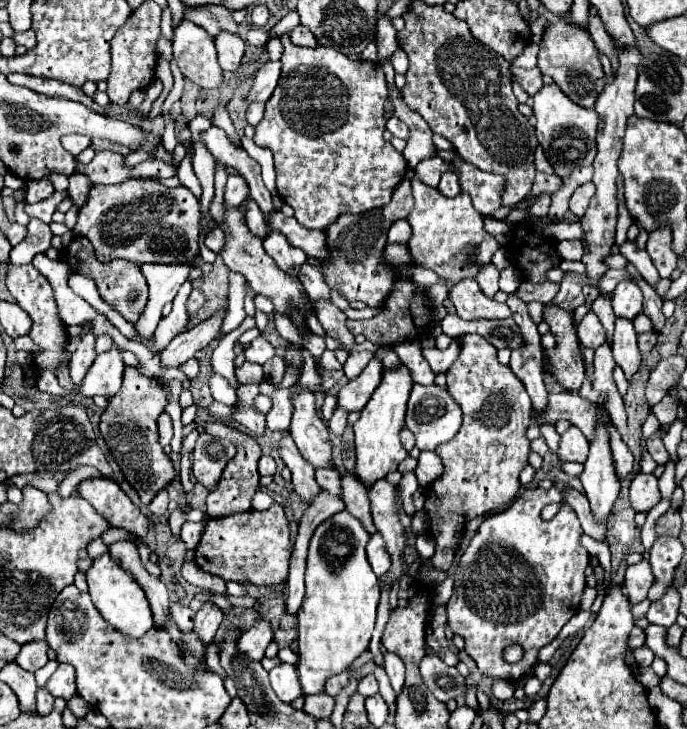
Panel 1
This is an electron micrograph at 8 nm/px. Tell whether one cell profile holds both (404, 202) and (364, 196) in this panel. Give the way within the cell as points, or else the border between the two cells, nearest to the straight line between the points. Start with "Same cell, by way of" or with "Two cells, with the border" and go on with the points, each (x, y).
Two cells, with the border (325, 230), (342, 215), (362, 214), (378, 207), (385, 207), (390, 203), (396, 187), (407, 178)

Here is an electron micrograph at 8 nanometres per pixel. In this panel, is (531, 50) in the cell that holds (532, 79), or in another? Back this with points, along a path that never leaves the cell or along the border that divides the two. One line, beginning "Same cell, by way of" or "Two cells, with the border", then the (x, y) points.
Two cells, with the border (511, 66), (519, 67), (522, 69), (533, 69), (537, 66)

